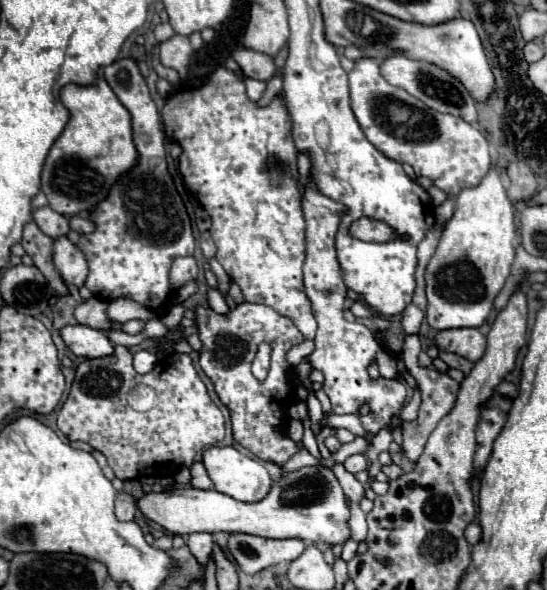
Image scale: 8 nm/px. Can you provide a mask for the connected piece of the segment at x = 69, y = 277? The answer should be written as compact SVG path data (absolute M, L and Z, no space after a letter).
M66 236L62 240L54 240L54 266L62 272L66 284L84 286L88 276L88 262L84 252L72 244Z

